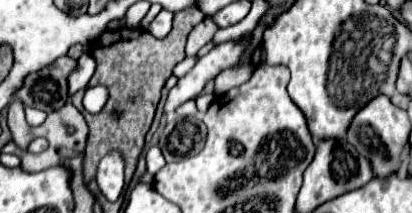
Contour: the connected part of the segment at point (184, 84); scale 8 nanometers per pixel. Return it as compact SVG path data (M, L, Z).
M245 37L241 41L227 41L217 45L215 49L211 49L207 55L199 57L195 67L179 79L179 83L169 91L169 97L165 101L165 113L173 113L177 111L179 105L183 105L189 99L195 99L203 87L217 77L219 71L233 67L239 63L239 57L245 49L245 45L249 43L251 37Z

